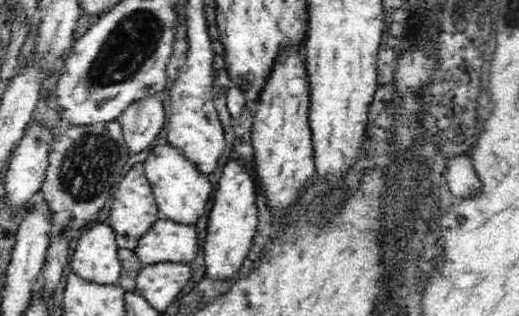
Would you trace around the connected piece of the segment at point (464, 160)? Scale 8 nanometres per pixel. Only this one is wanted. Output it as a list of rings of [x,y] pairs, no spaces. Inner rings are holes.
[[[456,155],[448,161],[446,182],[451,195],[456,199],[472,197],[476,195],[476,191],[480,191],[480,179],[476,175],[476,168],[466,155]]]

